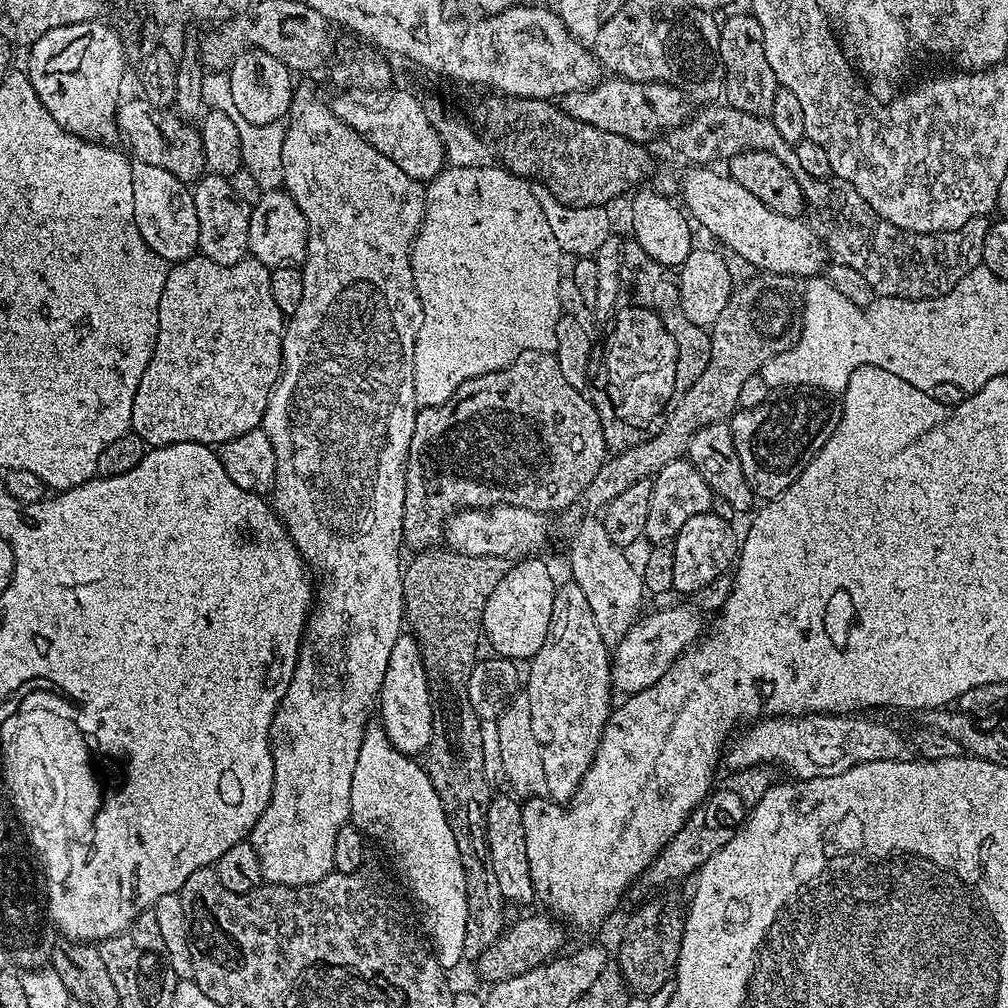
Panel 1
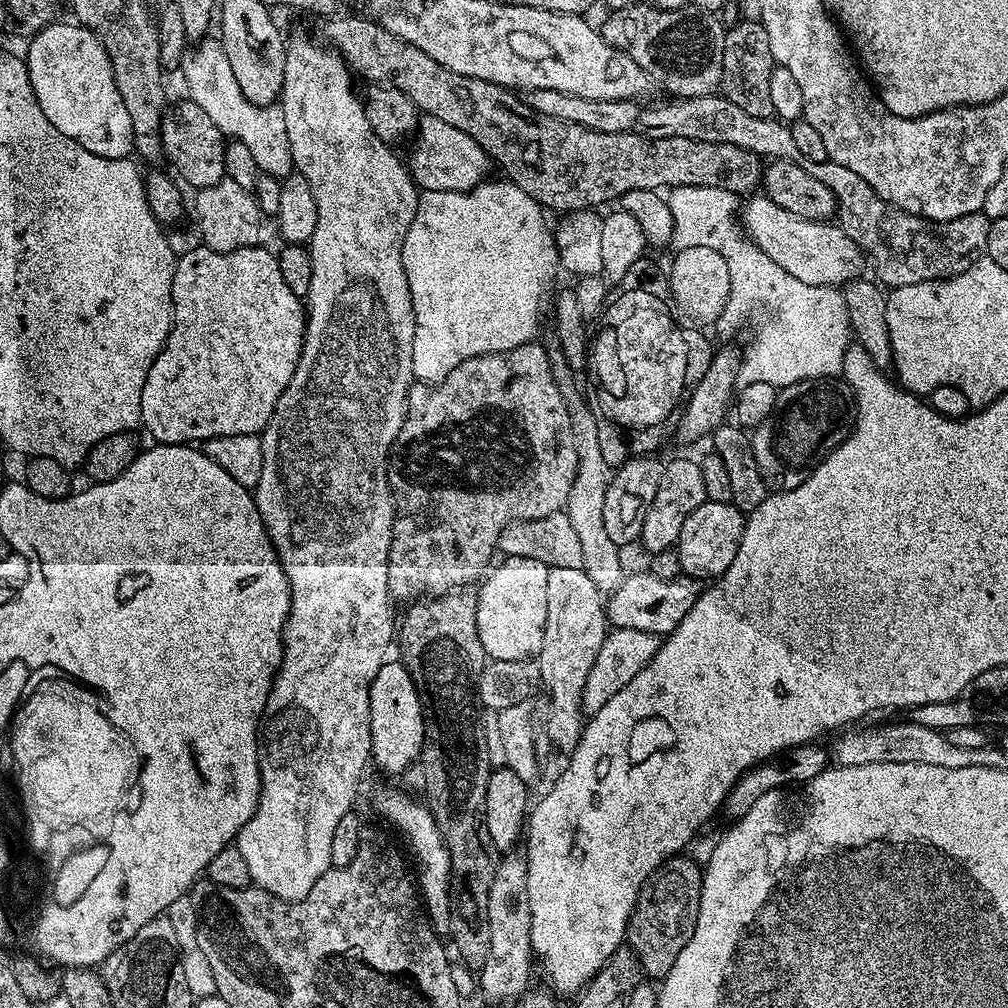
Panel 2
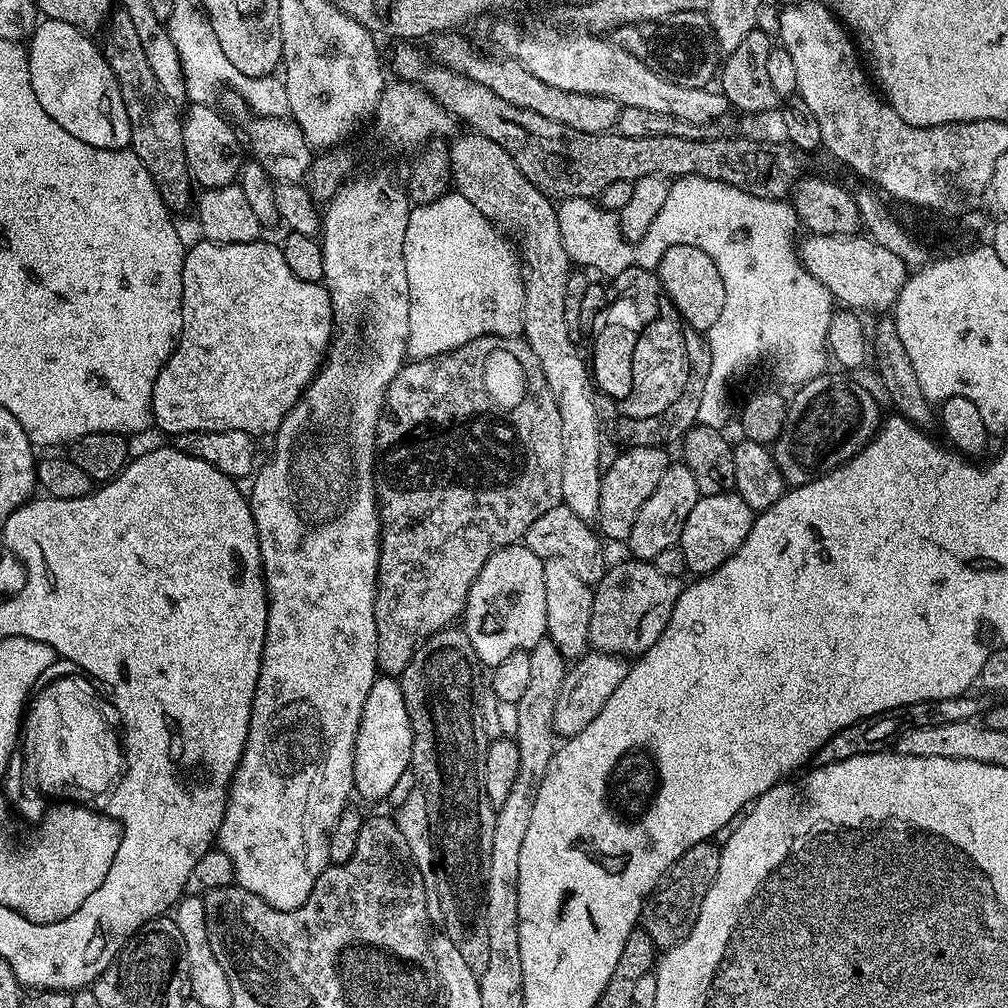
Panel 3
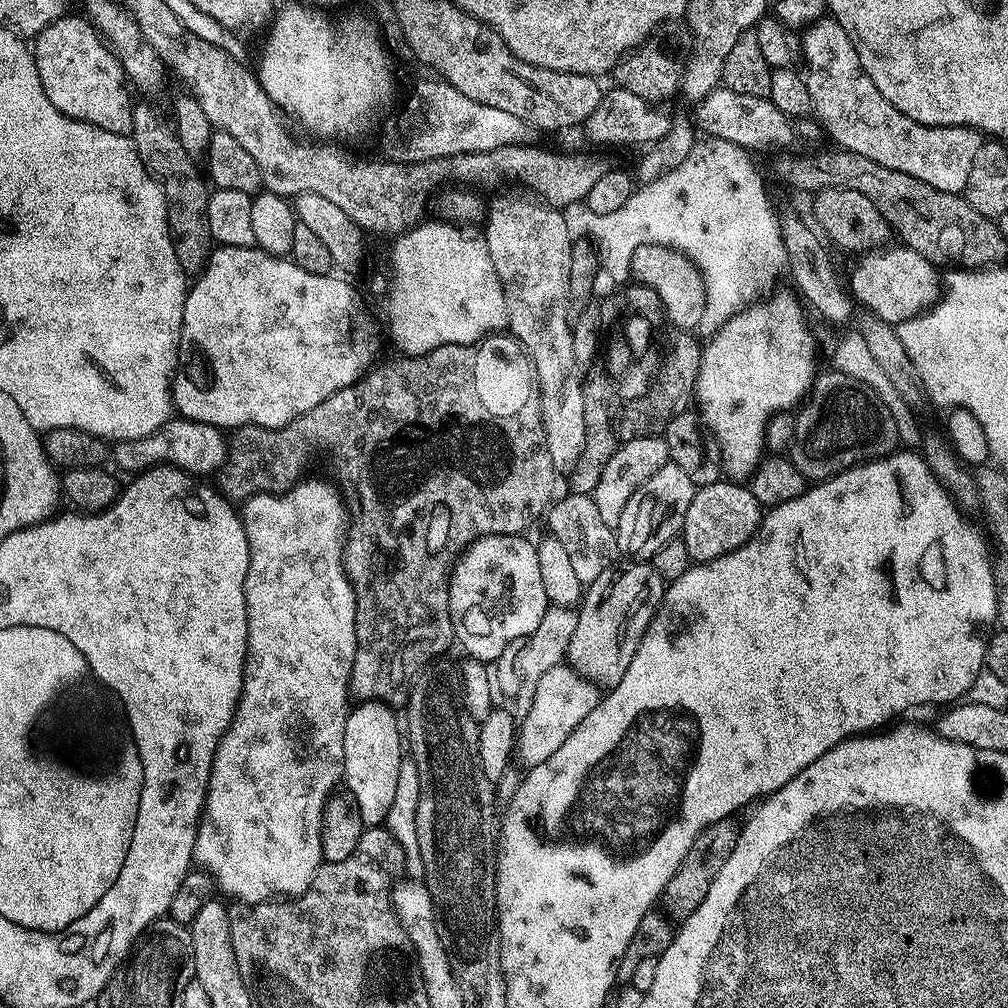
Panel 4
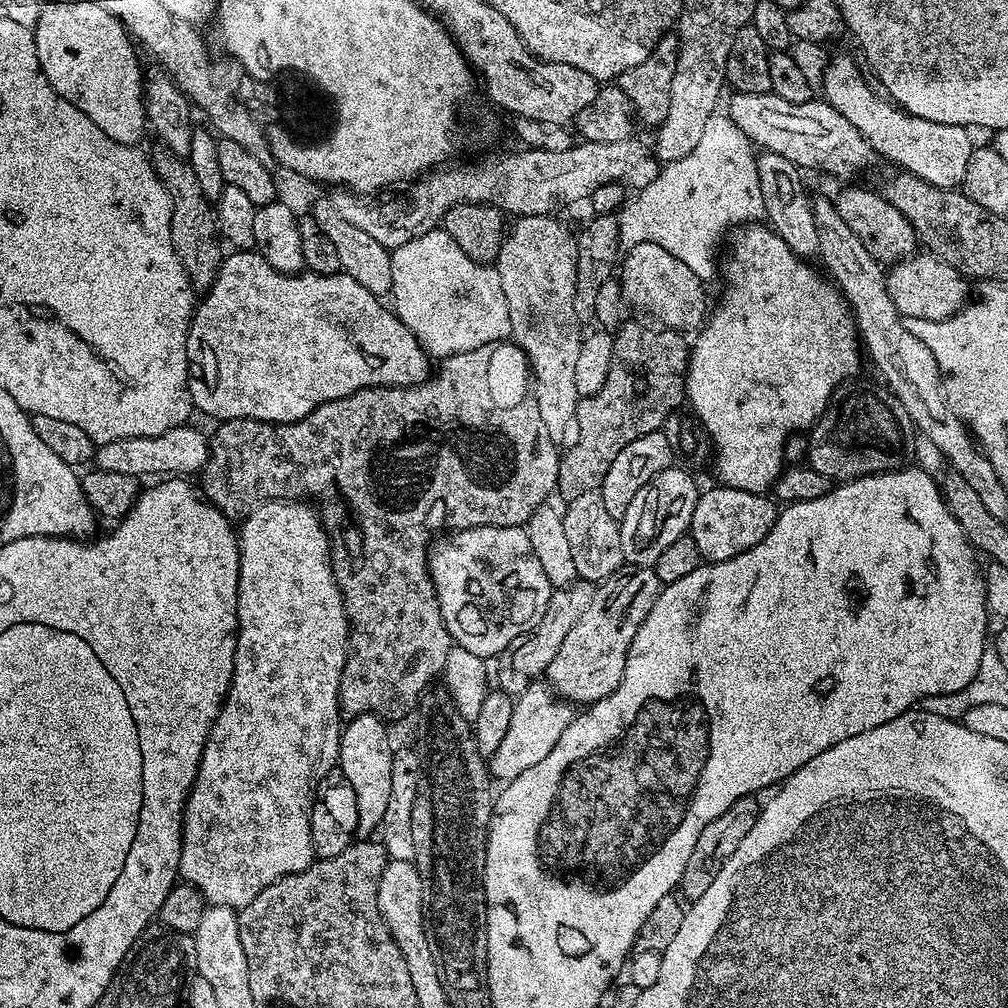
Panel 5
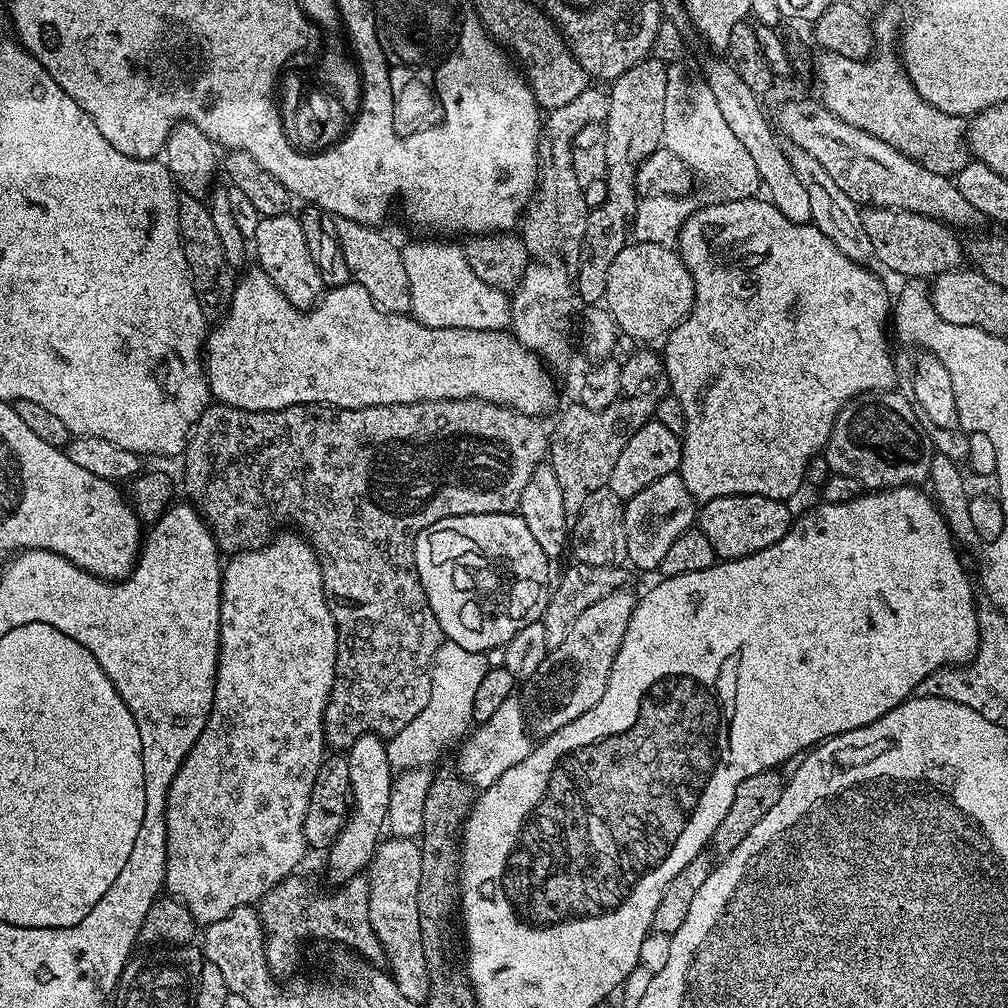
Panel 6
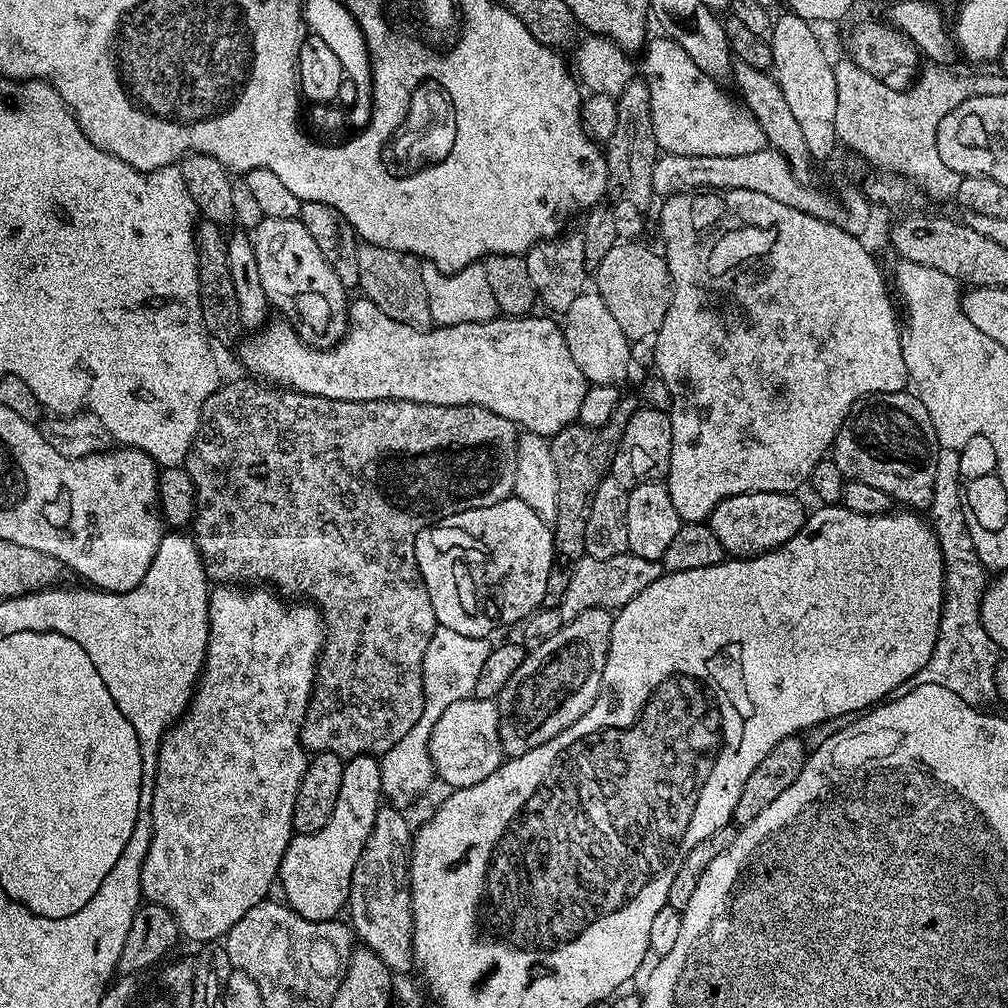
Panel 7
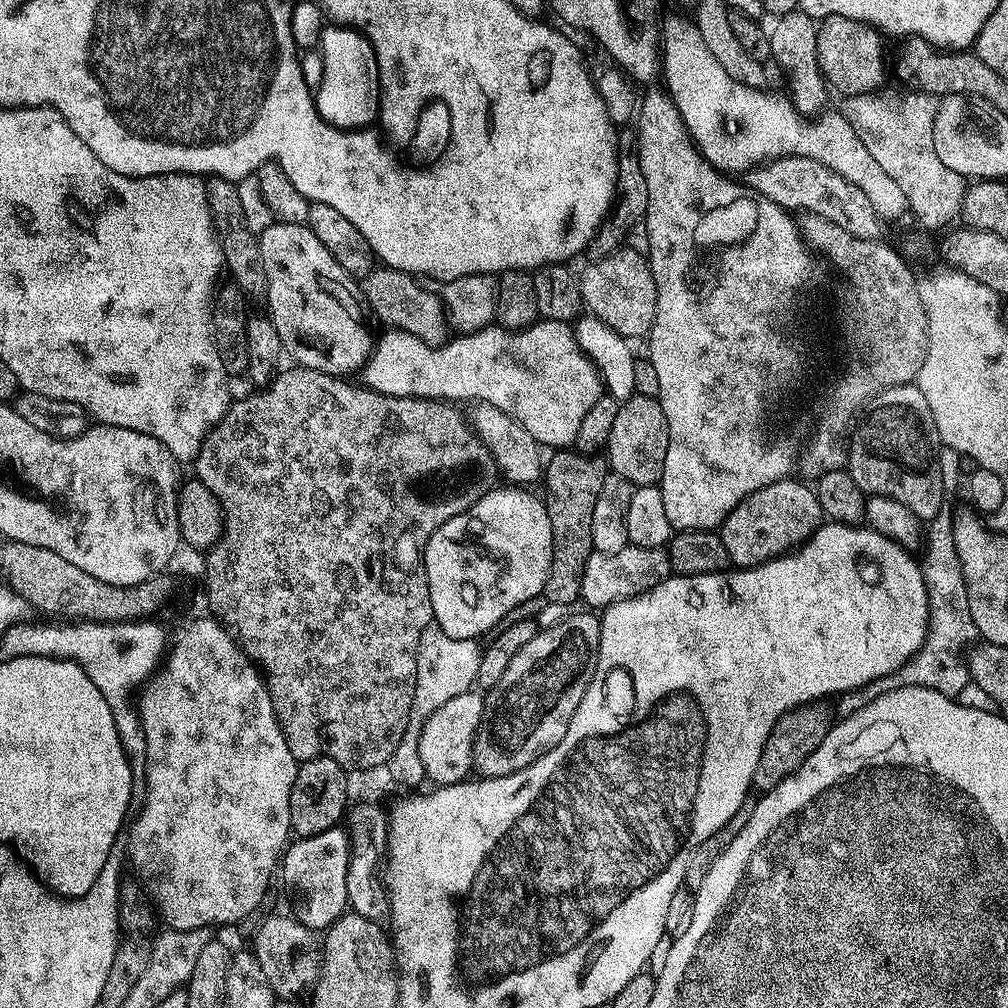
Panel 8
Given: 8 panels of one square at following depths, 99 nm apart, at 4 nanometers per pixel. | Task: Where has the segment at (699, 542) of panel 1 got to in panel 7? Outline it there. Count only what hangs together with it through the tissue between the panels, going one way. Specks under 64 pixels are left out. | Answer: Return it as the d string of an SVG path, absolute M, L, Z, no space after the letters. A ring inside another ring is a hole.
M751 492L738 494L718 502L706 523L714 530L725 553L732 558L751 558L783 548L794 534L802 530L806 511L795 495L786 492Z

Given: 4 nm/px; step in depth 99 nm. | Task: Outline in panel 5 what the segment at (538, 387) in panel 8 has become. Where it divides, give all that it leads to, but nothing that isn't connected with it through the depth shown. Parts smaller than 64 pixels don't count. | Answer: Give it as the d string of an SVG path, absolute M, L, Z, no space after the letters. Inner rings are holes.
M232 250L221 259L216 280L203 293L204 300L195 305L192 314L192 325L186 329L184 343L188 359L188 393L192 399L193 409L204 416L213 416L213 421L225 420L265 420L271 424L289 424L295 420L306 418L318 406L331 400L346 398L363 388L405 388L411 384L421 384L430 375L430 357L420 343L414 338L411 330L398 319L395 311L383 308L381 297L370 294L362 282L347 276L343 270L333 276L317 276L315 272L305 271L303 274L289 274L274 270L266 258L262 258L255 250Z

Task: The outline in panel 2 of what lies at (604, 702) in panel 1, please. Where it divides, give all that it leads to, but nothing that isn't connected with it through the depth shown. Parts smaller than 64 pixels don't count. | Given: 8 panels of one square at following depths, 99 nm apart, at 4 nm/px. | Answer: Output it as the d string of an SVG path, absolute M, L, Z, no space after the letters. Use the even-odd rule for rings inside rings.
M549 568L546 578L546 630L538 657L540 680L548 691L548 740L563 754L571 754L586 723L580 706L582 686L590 678L594 658L610 631L606 600L583 568Z

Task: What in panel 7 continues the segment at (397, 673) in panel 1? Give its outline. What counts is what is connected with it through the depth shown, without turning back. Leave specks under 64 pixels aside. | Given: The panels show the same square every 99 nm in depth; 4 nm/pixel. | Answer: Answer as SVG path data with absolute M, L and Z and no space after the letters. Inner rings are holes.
M351 757L342 770L342 787L338 789L338 802L334 802L334 814L330 814L330 822L326 822L322 830L309 836L293 835L292 841L286 846L286 854L282 854L280 863L278 888L284 891L283 903L295 910L302 918L334 920L345 911L350 894L350 882L354 878L354 866L358 866L362 846L366 846L366 838L370 838L370 830L374 828L374 818L382 806L381 786L380 762L377 757Z

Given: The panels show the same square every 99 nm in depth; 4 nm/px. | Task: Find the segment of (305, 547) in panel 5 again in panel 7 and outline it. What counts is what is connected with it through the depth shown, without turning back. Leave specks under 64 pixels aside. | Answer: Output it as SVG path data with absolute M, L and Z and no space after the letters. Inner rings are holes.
M216 586L208 593L208 649L200 679L193 691L188 711L184 713L164 734L160 749L154 757L154 790L152 800L152 837L146 850L146 858L140 871L140 895L149 904L157 904L166 909L176 920L181 937L186 941L216 942L228 935L228 931L254 906L269 899L268 892L277 883L280 874L282 854L292 841L292 815L294 798L298 798L298 786L306 770L309 757L300 744L300 727L306 718L308 704L312 701L312 690L316 687L316 663L324 647L324 622L320 613L308 602L292 602L287 608L285 601L275 591L256 586L245 590L240 586Z

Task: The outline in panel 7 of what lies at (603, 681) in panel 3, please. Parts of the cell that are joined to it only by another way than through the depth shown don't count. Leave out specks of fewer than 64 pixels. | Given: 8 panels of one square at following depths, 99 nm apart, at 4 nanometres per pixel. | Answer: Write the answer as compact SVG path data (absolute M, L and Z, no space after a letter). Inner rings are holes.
M469 698L454 702L446 708L446 714L434 722L434 730L428 743L432 770L455 790L474 786L482 778L490 778L494 770L502 763L500 750L500 712L495 700L477 700Z

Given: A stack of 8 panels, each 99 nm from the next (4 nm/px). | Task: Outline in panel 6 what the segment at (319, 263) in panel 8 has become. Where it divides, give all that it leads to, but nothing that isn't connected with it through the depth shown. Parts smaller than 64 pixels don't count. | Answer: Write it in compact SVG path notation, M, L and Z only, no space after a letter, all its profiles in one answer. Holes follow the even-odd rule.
M295 215L261 218L254 237L254 256L260 259L257 260L258 267L271 278L274 286L278 286L278 290L282 290L294 307L307 310L324 295L326 289L318 274L318 266L314 266L314 258L310 258L310 250L306 250L306 237Z

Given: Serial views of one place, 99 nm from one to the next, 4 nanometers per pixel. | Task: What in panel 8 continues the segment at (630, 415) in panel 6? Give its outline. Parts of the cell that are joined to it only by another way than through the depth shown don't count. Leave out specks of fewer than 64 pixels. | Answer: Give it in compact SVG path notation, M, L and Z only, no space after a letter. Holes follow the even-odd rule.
M556 450L547 457L542 477L542 499L550 518L552 561L546 578L543 599L549 604L575 605L580 600L582 574L592 551L590 525L594 519L594 502L602 491L610 469L603 455L579 450Z

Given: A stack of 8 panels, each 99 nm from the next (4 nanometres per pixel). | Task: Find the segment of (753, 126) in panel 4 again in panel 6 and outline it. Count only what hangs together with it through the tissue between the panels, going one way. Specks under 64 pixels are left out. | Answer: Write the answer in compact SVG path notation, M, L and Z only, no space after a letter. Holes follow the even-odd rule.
M819 99L786 101L777 110L774 124L792 148L806 150L810 158L826 169L826 174L830 174L830 179L842 189L842 194L865 209L897 208L903 212L917 212L953 230L985 227L982 210L974 210L974 206L958 194L951 175L927 168L880 138L874 138L874 134L866 134L858 130L858 126L850 126L850 122L842 122L842 118L824 107Z

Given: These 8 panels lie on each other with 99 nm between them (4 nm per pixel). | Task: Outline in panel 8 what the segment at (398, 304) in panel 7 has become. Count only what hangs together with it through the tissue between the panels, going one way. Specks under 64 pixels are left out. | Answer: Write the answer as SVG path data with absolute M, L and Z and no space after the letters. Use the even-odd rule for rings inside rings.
M387 266L373 267L370 275L363 277L362 291L367 307L384 323L402 329L406 334L414 334L414 338L422 338L427 344L443 344L446 340L446 317L444 301L435 291L423 288L421 281L411 272L403 272Z

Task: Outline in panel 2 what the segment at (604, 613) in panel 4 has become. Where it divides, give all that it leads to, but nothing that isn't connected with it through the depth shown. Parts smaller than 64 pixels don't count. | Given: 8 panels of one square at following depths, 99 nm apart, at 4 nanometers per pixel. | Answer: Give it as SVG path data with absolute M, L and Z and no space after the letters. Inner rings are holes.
M641 570L625 575L615 590L607 597L606 615L612 628L626 630L646 630L661 638L674 631L678 622L686 618L686 614L698 602L702 591L701 581L692 576L680 575L676 580L654 578L654 574Z

